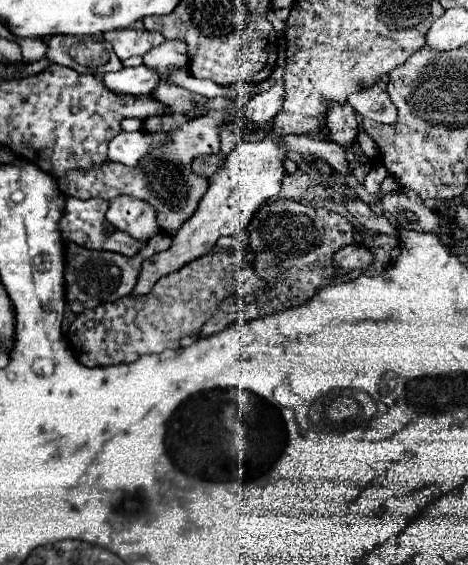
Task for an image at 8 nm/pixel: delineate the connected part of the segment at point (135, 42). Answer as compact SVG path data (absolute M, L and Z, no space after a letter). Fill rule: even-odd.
M113 30L113 32L105 32L103 34L105 40L109 40L113 44L115 54L125 60L129 56L143 56L145 52L149 52L151 48L159 46L161 40L165 40L161 36L161 32L149 32L149 30Z

